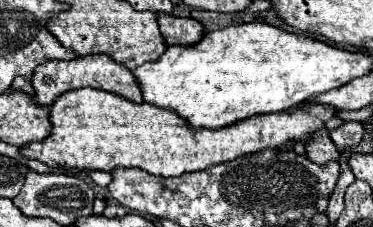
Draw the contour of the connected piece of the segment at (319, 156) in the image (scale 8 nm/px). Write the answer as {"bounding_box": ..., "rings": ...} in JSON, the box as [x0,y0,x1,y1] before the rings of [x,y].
{"bounding_box":[306,130,340,164],"rings":[[[316,130],[316,134],[306,142],[306,156],[314,164],[326,164],[330,160],[338,160],[340,152],[336,150],[328,130]]]}

